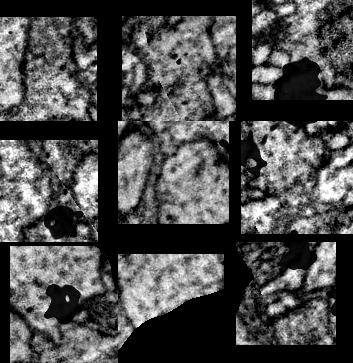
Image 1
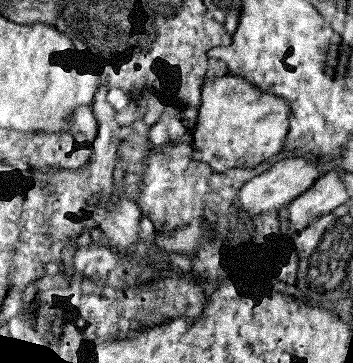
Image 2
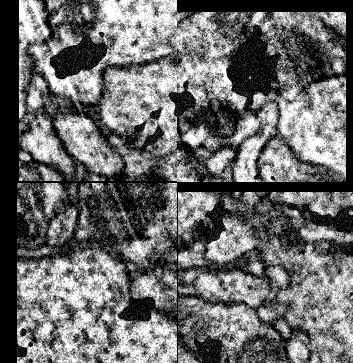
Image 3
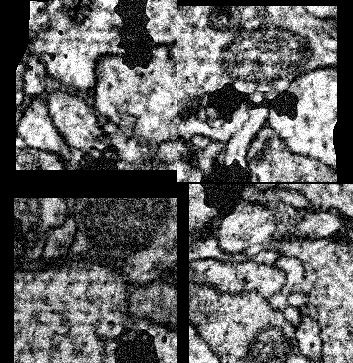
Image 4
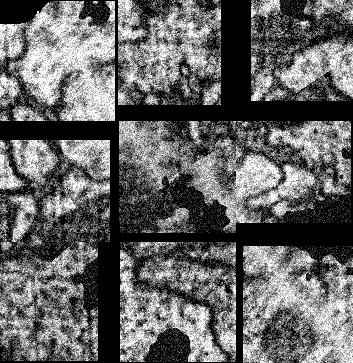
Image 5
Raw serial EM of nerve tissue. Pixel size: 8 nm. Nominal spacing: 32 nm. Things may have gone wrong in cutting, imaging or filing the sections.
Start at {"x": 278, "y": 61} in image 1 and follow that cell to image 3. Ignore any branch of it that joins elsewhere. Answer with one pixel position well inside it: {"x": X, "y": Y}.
{"x": 247, "y": 125}

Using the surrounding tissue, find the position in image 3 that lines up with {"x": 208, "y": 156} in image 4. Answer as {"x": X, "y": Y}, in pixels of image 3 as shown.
{"x": 218, "y": 161}

